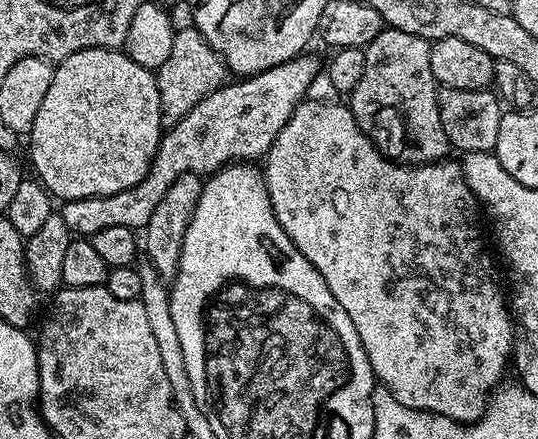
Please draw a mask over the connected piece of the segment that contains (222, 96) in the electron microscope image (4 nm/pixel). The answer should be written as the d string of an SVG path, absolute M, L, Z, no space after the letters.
M300 55L272 69L261 71L252 77L232 80L213 91L189 115L176 121L164 132L159 150L141 183L129 187L129 191L117 191L117 195L101 195L89 199L64 201L61 212L65 227L79 239L90 239L104 227L129 227L146 230L157 203L165 199L165 191L186 173L210 175L232 163L255 163L266 158L281 127L289 123L295 108L307 97L309 83L317 79L321 61L315 57Z

